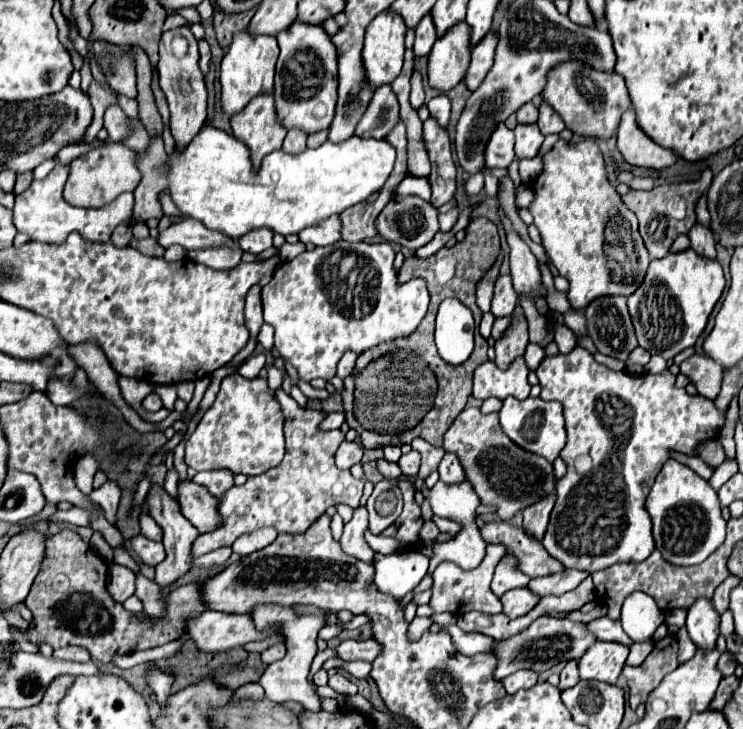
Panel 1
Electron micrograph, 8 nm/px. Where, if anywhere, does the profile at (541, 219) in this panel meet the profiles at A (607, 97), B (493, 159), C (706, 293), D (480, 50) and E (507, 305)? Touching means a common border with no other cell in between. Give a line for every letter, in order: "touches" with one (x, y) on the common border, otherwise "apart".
A: touches (592, 138)
B: apart
C: touches (643, 279)
D: apart
E: apart

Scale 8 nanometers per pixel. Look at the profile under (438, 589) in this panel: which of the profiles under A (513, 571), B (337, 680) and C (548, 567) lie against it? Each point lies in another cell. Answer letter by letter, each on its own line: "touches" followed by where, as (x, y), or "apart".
A: touches (492, 578)
B: apart
C: touches (498, 544)

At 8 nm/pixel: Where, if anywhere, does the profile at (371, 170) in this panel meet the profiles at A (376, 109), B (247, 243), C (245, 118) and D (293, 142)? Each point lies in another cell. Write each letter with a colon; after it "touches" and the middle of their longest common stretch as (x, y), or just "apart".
A: touches (369, 137)
B: touches (257, 228)
C: touches (249, 153)
D: touches (293, 154)

